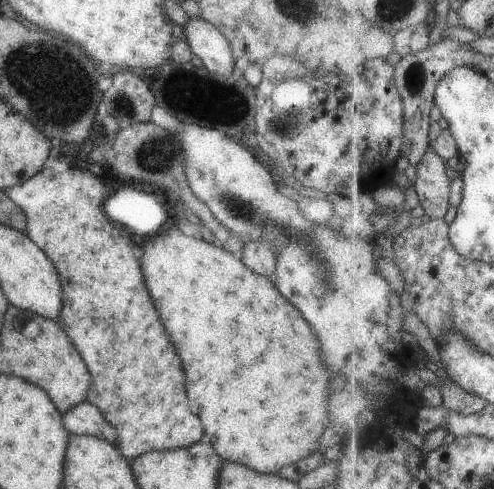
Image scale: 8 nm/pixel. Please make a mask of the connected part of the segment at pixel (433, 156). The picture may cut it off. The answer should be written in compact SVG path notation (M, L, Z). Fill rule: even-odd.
M435 144L428 149L424 160L417 167L417 190L420 203L431 219L446 218L450 210L449 163L437 151Z

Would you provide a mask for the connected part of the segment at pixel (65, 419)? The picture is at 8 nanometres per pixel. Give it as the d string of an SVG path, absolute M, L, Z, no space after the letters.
M80 402L80 404L76 404L76 408L69 408L64 414L61 414L61 419L64 428L70 434L95 436L114 444L116 442L114 428L110 428L110 424L106 424L106 420L98 412L98 408L94 408L92 404Z

